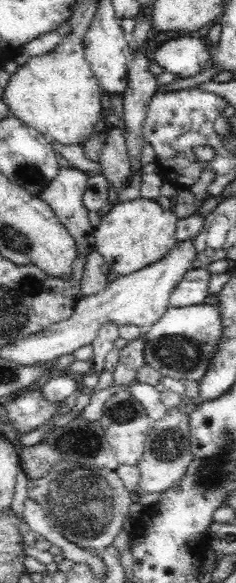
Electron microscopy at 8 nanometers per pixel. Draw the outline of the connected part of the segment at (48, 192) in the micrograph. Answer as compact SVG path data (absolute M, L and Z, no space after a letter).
M60 167L59 173L56 175L55 179L37 195L53 208L53 212L55 212L57 219L61 220L63 226L65 226L69 234L73 236L73 240L77 242L77 255L89 255L91 251L96 250L94 238L96 227L89 222L89 217L87 216L89 215L89 211L87 211L85 204L83 204L83 196L89 175L89 173L75 167Z

